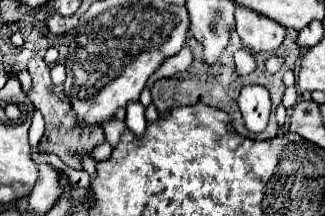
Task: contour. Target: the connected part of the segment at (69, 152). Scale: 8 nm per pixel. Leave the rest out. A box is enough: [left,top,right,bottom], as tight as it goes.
[27,56,105,170]

